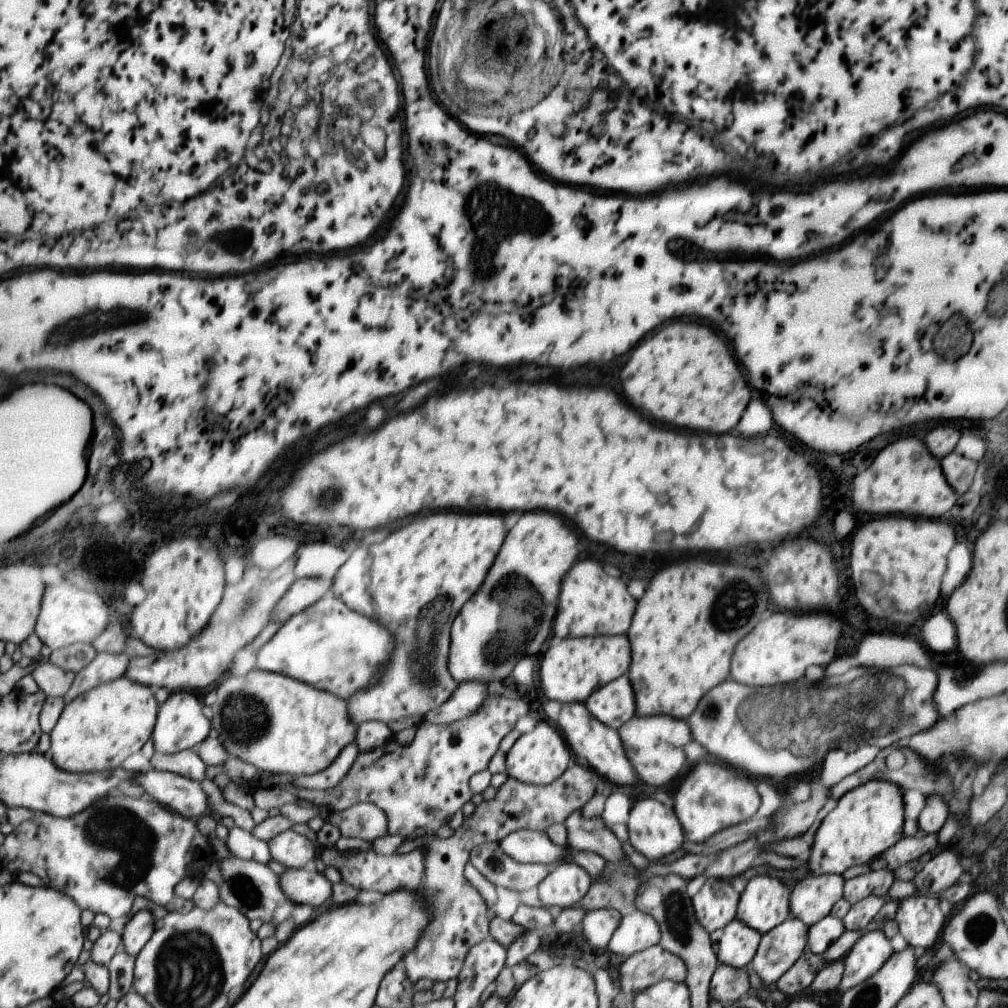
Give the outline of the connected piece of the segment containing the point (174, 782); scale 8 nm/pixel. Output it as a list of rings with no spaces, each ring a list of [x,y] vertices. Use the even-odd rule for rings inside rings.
[[[152,769],[136,773],[136,778],[132,780],[144,789],[146,797],[179,814],[200,819],[205,813],[212,812],[212,805],[201,783],[183,775]]]

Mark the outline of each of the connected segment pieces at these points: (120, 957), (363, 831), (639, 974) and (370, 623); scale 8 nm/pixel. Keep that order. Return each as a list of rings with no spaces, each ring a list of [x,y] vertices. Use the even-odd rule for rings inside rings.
[[[121,949],[109,962],[109,974],[111,974],[111,986],[107,992],[109,999],[119,1000],[133,990],[133,980],[135,980],[135,955],[129,954],[125,949]]]
[[[359,803],[344,811],[329,813],[327,822],[337,826],[342,836],[377,840],[390,834],[388,816],[373,803]]]
[[[658,944],[629,955],[620,964],[618,976],[631,980],[631,992],[638,993],[662,980],[683,983],[686,966],[677,955],[663,950]]]
[[[331,593],[283,624],[257,652],[257,668],[290,676],[348,701],[382,681],[384,671],[392,660],[393,648],[397,648],[397,640],[393,640],[393,634],[385,626],[351,608],[341,597]]]

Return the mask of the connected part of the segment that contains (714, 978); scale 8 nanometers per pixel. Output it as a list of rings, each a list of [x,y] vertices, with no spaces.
[[[723,963],[715,967],[708,984],[709,997],[718,1000],[723,1007],[741,999],[747,992],[747,974],[744,967],[732,967]]]

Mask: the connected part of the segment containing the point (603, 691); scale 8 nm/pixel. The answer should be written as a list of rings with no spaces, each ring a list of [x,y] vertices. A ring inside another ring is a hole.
[[[625,674],[595,689],[583,703],[599,722],[616,730],[633,716],[633,690]]]

